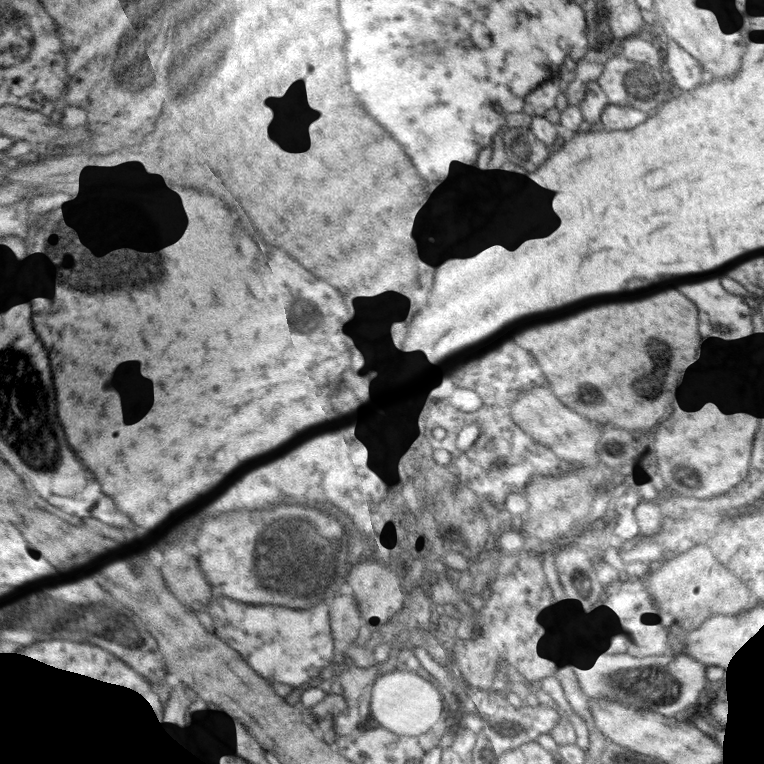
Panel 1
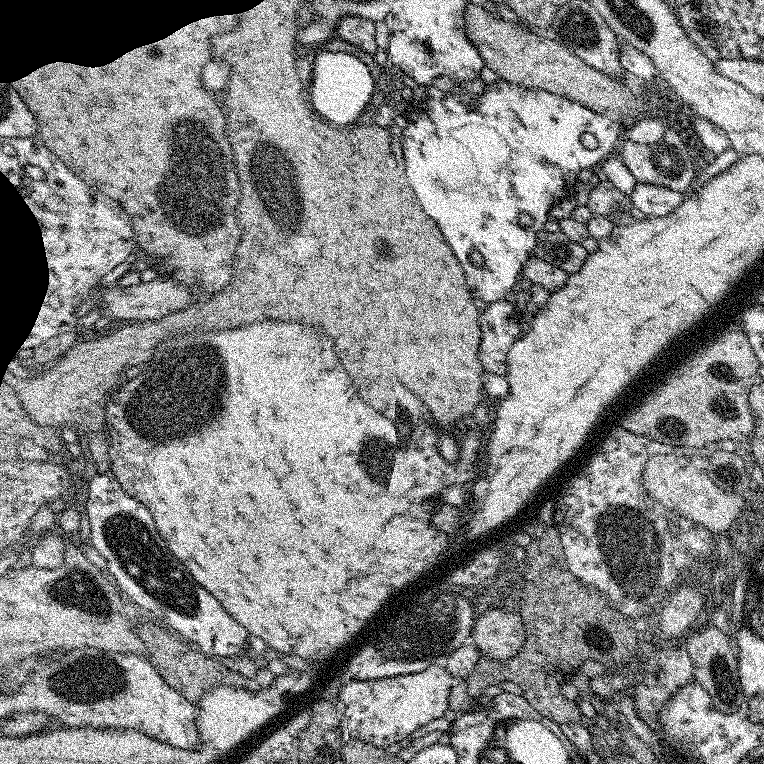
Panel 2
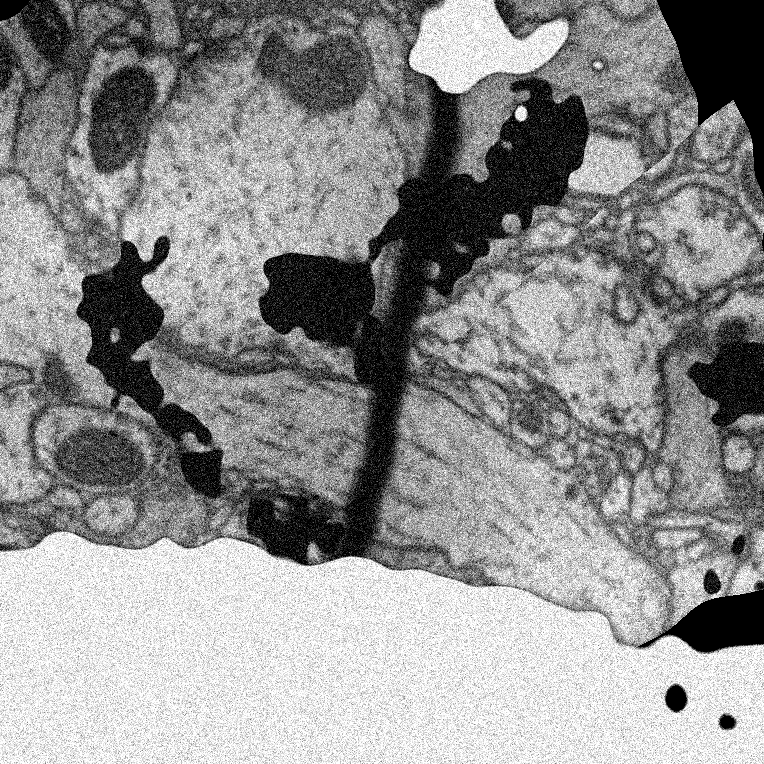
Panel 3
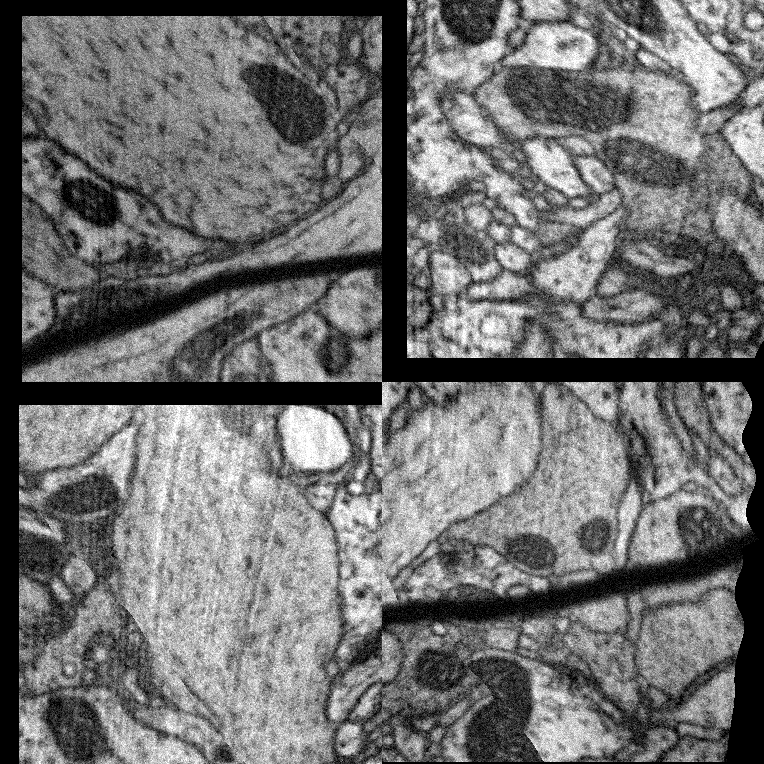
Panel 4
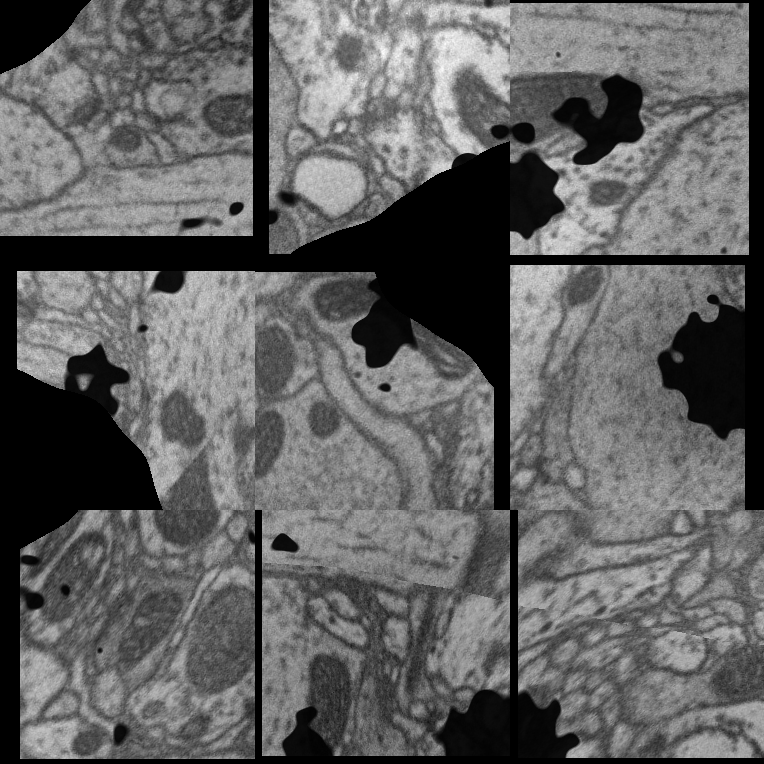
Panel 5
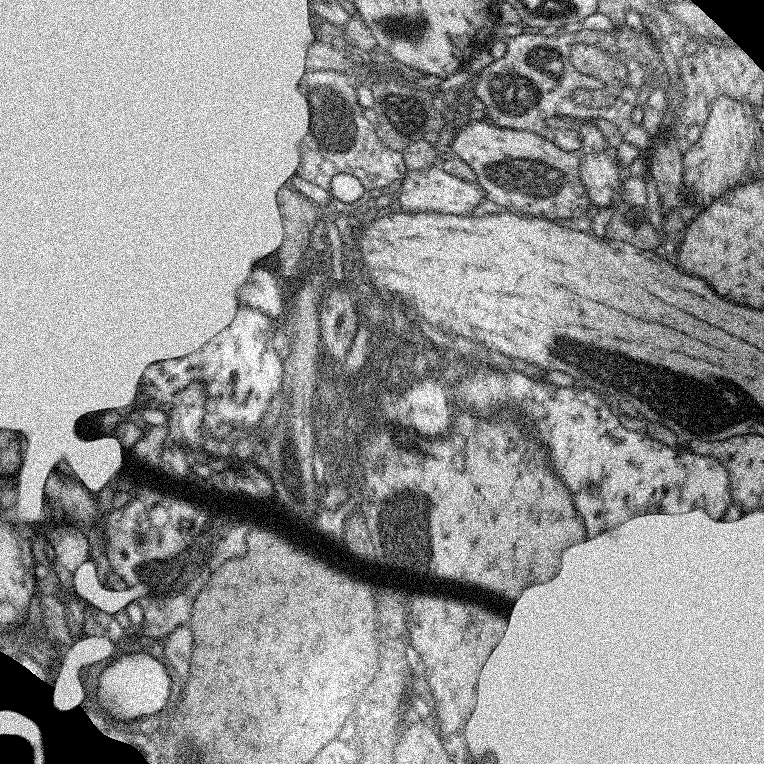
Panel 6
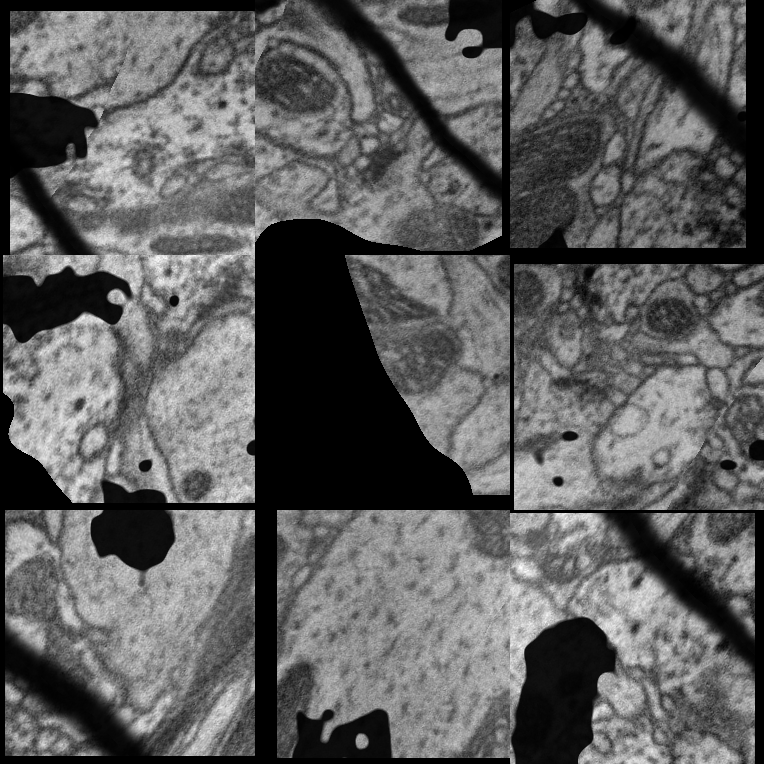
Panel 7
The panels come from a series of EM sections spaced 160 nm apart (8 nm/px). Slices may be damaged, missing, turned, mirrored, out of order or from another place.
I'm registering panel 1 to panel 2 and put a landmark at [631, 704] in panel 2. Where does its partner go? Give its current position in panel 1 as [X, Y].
[487, 603]

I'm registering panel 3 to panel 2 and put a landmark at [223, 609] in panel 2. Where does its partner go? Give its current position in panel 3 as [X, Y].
[121, 195]

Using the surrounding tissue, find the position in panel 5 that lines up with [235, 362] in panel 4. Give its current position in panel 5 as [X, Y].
[133, 164]

